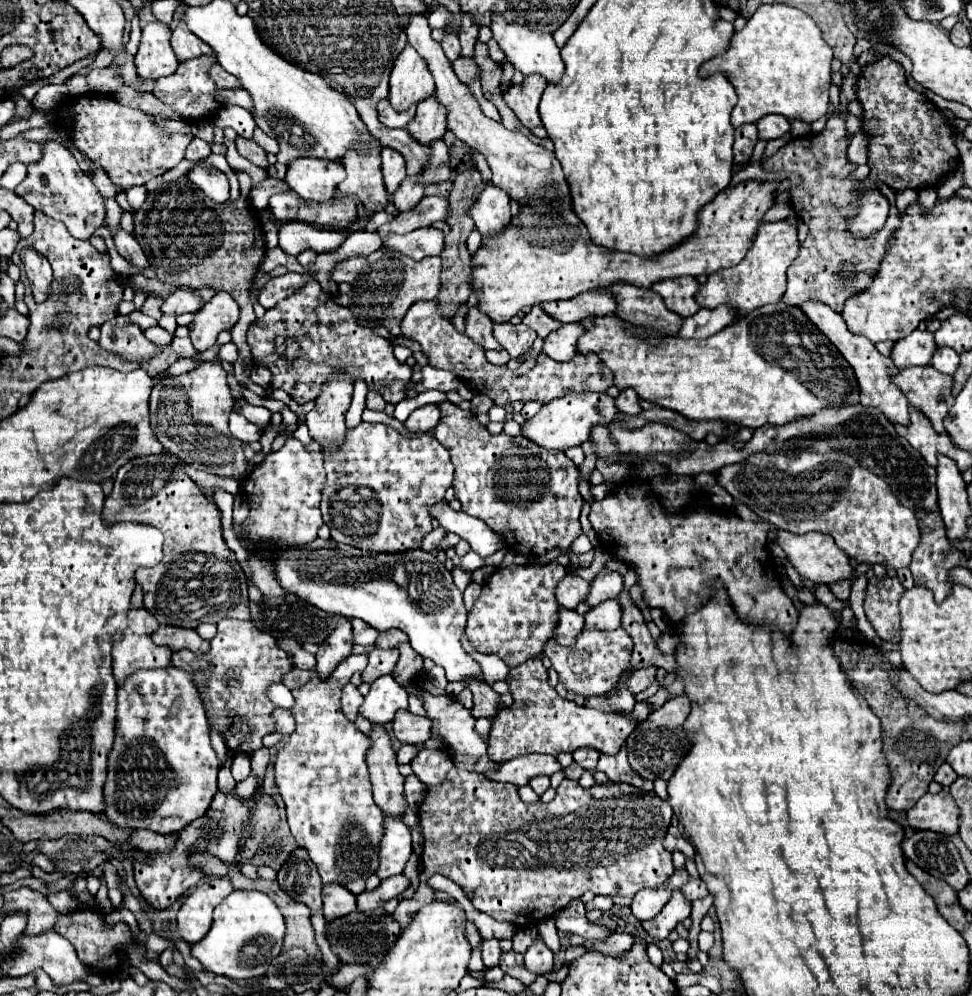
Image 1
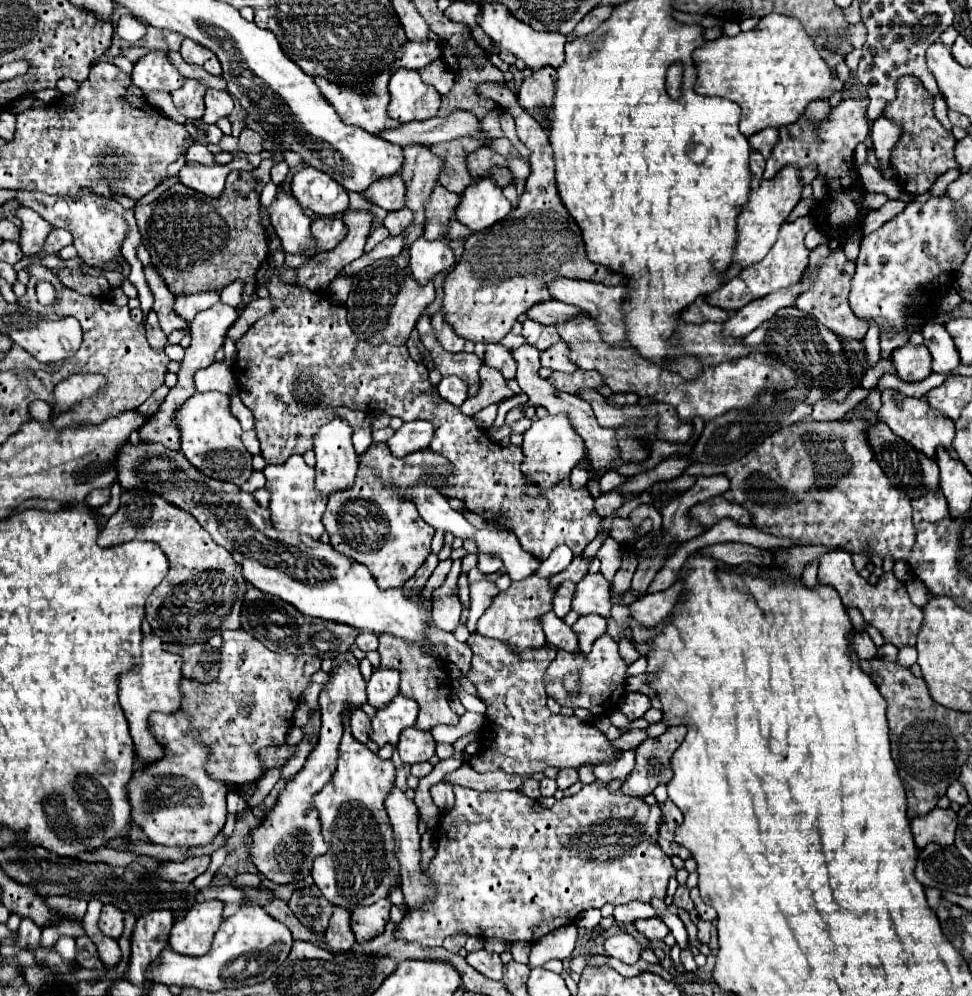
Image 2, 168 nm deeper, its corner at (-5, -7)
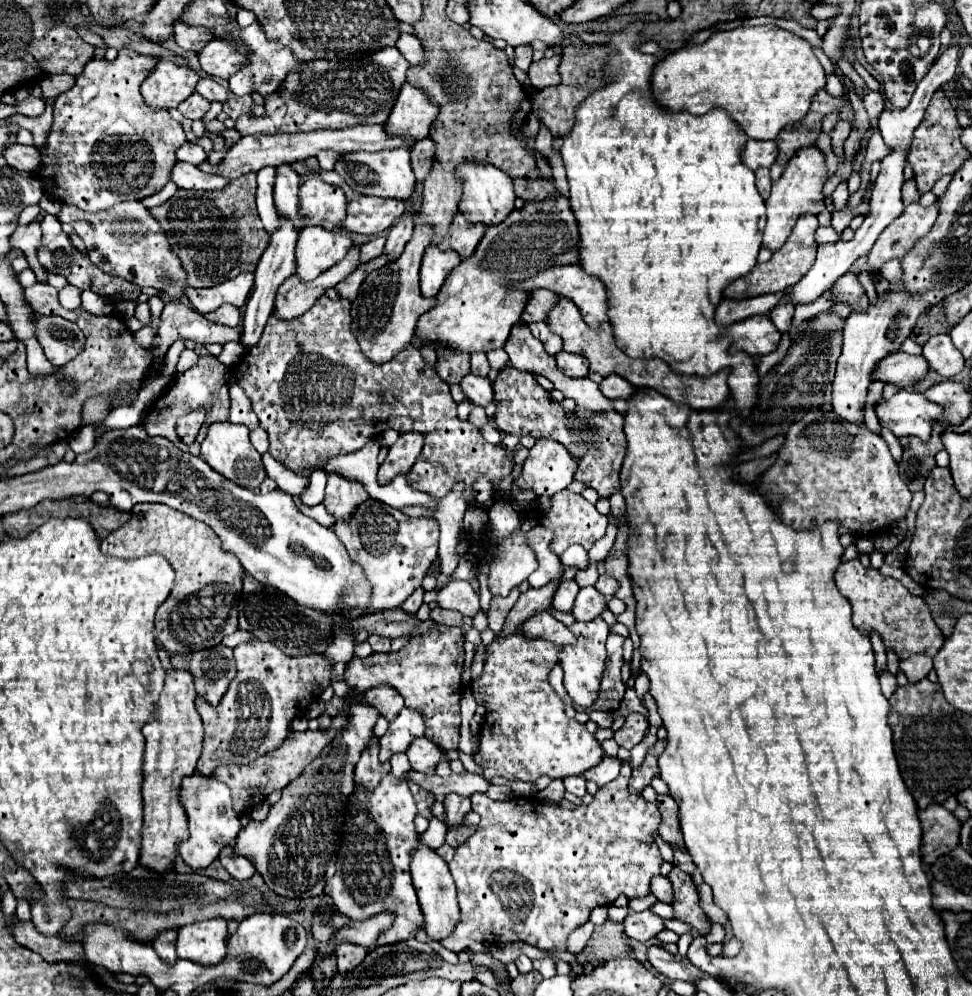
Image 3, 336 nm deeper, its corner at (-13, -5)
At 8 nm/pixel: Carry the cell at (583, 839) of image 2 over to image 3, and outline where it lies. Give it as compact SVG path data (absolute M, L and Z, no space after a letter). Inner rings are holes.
M622 762L622 770L620 776L616 780L612 780L610 784L602 786L596 794L594 800L584 806L580 804L576 810L568 810L562 806L554 806L554 804L544 804L538 802L538 798L510 798L504 802L494 802L490 800L486 794L474 794L472 800L472 810L478 812L482 816L482 822L476 830L476 834L460 848L456 848L454 860L450 862L450 872L454 876L454 882L458 884L458 900L460 900L460 924L454 928L452 936L448 936L446 940L442 940L440 944L452 952L462 952L466 950L466 946L470 946L472 942L488 942L488 944L496 944L496 942L526 942L530 946L542 948L542 950L566 950L566 942L572 930L576 930L578 926L586 924L590 918L590 910L596 906L610 906L620 894L626 894L628 898L642 898L648 894L650 890L650 880L652 876L660 874L660 864L662 864L662 856L660 850L652 838L652 832L658 830L660 824L660 812L656 808L656 804L646 802L642 796L632 796L628 792L628 780L630 780L630 764Z

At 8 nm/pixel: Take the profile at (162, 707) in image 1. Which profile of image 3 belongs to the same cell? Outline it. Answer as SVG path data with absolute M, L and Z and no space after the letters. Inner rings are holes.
M194 774L194 776L184 778L180 798L186 808L188 822L190 822L190 838L180 844L180 856L192 870L208 868L218 858L218 854L224 846L234 844L234 840L242 828L236 812L232 810L230 788L210 776Z

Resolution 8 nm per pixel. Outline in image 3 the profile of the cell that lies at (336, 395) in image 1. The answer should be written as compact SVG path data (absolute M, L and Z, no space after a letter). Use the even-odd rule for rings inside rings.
M338 474L328 476L324 506L336 520L348 520L352 510L358 508L360 502L366 502L368 494L364 486L358 482L350 482Z

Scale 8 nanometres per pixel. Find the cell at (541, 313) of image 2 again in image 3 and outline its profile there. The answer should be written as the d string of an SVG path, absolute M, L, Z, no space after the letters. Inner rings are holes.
M536 288L536 290L530 290L528 292L528 304L524 308L524 314L522 314L522 320L528 324L528 322L538 322L538 320L546 320L548 316L548 310L556 304L556 294L550 292L550 290L542 290L542 288Z

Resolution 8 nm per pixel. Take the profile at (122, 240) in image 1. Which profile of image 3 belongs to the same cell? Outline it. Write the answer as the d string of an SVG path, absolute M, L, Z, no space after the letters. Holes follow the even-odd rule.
M172 300L162 310L156 336L150 346L152 356L156 356L156 362L164 358L166 350L176 340L194 340L196 344L240 342L240 330L212 324L202 314L188 308L182 300Z

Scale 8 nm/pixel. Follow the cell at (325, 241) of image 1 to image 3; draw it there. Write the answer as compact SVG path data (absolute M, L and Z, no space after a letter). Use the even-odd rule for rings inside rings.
M288 164L276 168L276 182L274 182L274 202L278 212L282 212L288 220L296 224L300 230L304 218L298 214L298 190L300 190L300 176Z

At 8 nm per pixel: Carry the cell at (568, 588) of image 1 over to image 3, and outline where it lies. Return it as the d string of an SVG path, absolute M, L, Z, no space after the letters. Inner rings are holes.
M562 580L554 592L552 606L560 612L570 612L574 606L576 594L578 594L578 584L574 580Z

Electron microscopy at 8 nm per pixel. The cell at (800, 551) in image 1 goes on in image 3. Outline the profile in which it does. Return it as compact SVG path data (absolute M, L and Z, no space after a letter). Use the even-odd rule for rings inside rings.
M856 558L840 564L836 570L836 586L852 604L854 626L864 632L864 636L870 636L872 632L880 634L886 650L896 652L900 660L912 654L936 656L936 652L942 648L942 632L932 622L926 602L918 596L912 596L898 580L882 576L872 566L864 568Z

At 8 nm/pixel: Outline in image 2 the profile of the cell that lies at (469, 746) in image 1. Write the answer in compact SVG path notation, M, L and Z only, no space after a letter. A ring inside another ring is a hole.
M380 634L378 652L380 652L382 666L400 670L400 678L402 678L400 680L400 694L404 694L408 698L414 698L418 702L418 706L420 706L416 726L420 730L428 731L436 724L456 726L460 716L454 714L450 710L450 706L448 706L448 702L450 702L450 686L446 686L446 684L450 680L448 680L448 674L444 672L446 662L440 662L440 660L434 660L432 656L426 656L424 652L420 652L420 646L416 646L416 644L404 642L404 640L394 638L394 636L392 638L384 638L384 636L392 636L392 634Z

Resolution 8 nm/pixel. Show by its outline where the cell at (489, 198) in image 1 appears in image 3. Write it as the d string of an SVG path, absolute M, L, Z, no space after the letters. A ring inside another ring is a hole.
M460 164L456 170L456 180L462 182L462 196L458 202L460 212L468 222L482 222L486 226L500 224L514 210L514 186L512 178L492 164Z

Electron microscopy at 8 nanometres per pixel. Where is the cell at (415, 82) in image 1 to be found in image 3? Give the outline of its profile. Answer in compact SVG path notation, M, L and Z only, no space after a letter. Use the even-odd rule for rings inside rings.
M404 84L388 120L384 122L384 130L388 136L408 136L414 144L428 136L436 114L438 106L432 104L422 90Z

